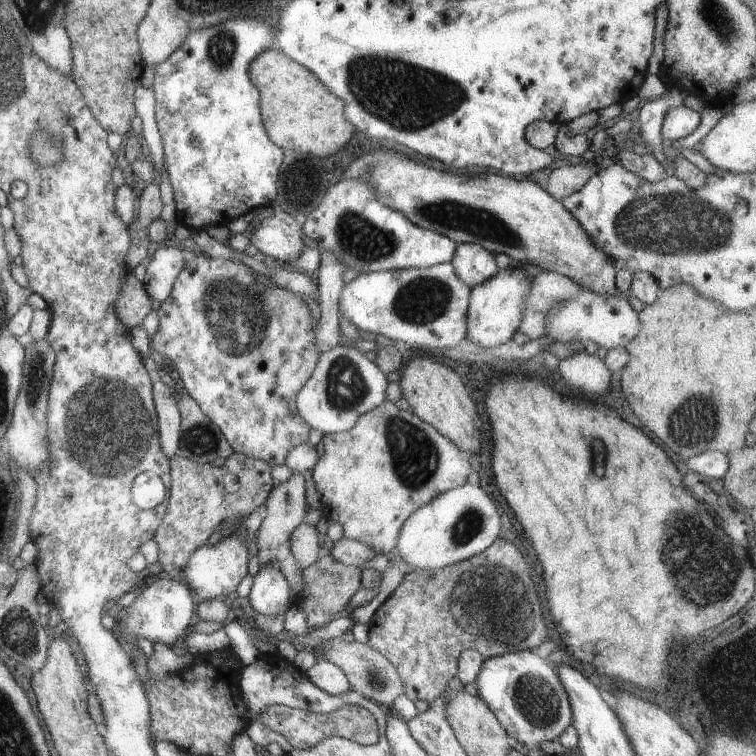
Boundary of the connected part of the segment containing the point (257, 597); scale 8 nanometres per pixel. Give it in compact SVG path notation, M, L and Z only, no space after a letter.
M268 562L259 567L252 576L252 585L244 602L251 609L252 614L277 616L283 614L289 607L287 598L290 586L285 580L276 562Z

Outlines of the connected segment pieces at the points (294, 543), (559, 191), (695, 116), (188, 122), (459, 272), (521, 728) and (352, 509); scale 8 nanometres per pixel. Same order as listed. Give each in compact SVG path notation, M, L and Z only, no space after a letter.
M307 523L298 524L290 534L290 549L295 564L301 570L314 563L323 553L319 542L315 526Z
M579 159L572 160L568 166L553 169L545 180L545 190L556 199L561 200L572 192L579 190L595 174L591 164Z
M683 104L669 107L664 114L661 125L661 136L667 145L693 132L699 124L700 113L685 107Z
M255 17L255 20L233 20L225 19L220 23L202 27L189 31L183 42L177 46L175 50L163 62L157 63L154 68L154 77L152 81L152 89L155 97L155 118L156 125L159 131L159 136L162 142L164 164L168 180L170 182L172 193L174 196L176 220L178 223L186 226L191 231L198 229L204 230L206 226L220 224L225 225L231 218L243 216L245 213L256 210L259 207L265 207L273 204L275 200L275 182L277 182L277 169L283 162L283 149L275 146L269 140L268 134L259 118L260 106L259 95L256 86L249 80L247 74L247 66L249 63L265 49L269 49L271 44L272 32L271 20L263 20L263 17Z
M473 243L456 244L450 263L454 273L469 288L480 285L491 278L498 268L495 266L494 254Z
M530 649L484 659L475 677L476 695L489 707L512 742L539 745L571 724L567 693L547 659Z
M387 400L360 414L349 430L323 435L322 442L323 454L311 472L320 503L328 518L341 525L343 537L366 544L376 554L389 555L394 551L403 521L438 494L465 484L469 472L465 452L423 422L410 408L397 409L394 402Z

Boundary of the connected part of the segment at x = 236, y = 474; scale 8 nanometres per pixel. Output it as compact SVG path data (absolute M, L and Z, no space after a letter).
M232 452L222 466L211 463L199 464L181 457L178 453L168 460L170 488L167 490L167 504L164 517L152 538L157 543L157 561L169 578L181 581L182 568L189 554L200 544L219 536L213 531L219 524L227 526L227 533L233 524L245 518L254 508L266 501L274 487L270 466L261 459L252 459L244 454Z

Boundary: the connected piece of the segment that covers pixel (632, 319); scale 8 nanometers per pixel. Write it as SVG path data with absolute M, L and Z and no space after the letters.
M591 291L577 293L572 299L566 300L552 310L546 318L544 335L552 338L552 342L567 342L578 340L586 344L591 341L607 350L615 347L624 347L636 336L639 328L638 313L636 313L627 300L628 295L615 293L604 295Z

